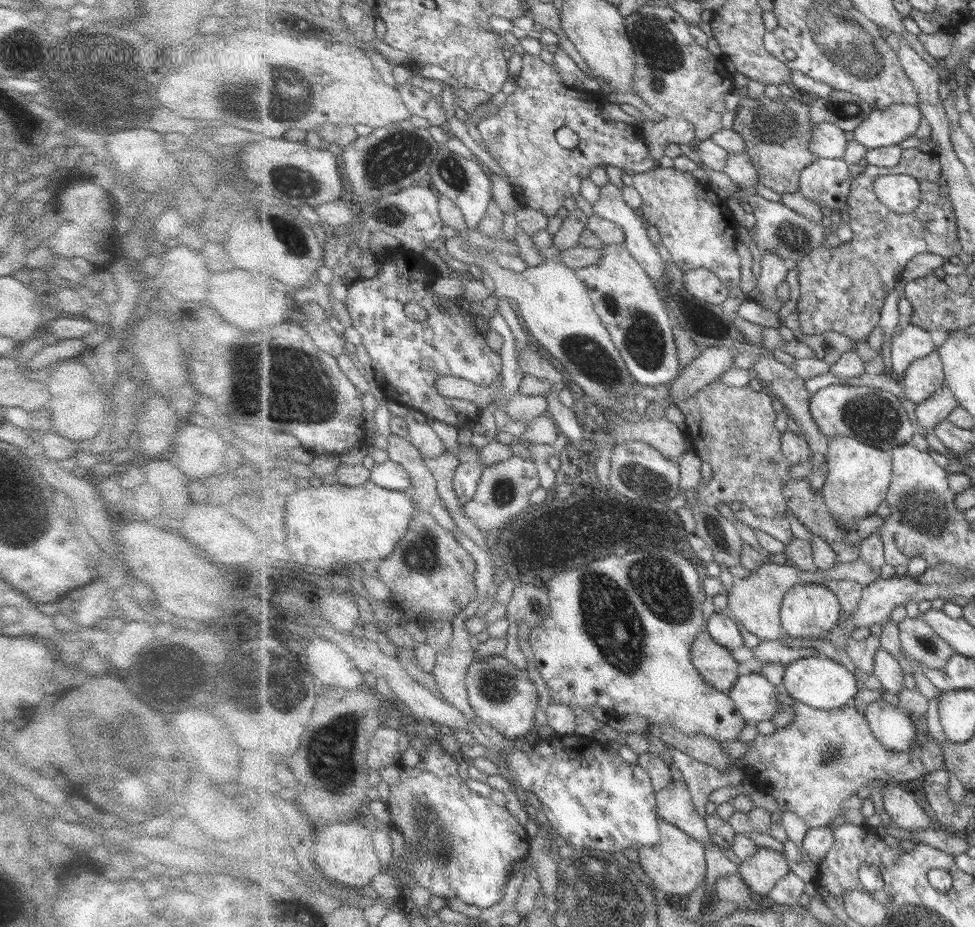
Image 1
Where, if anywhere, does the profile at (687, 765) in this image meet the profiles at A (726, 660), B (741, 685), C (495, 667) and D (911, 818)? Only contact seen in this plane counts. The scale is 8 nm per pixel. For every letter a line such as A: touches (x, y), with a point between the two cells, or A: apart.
A: apart
B: apart
C: apart
D: apart

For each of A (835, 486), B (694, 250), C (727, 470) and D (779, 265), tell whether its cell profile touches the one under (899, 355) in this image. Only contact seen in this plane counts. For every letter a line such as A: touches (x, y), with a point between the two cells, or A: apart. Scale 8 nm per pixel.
A: apart
B: apart
C: apart
D: apart

